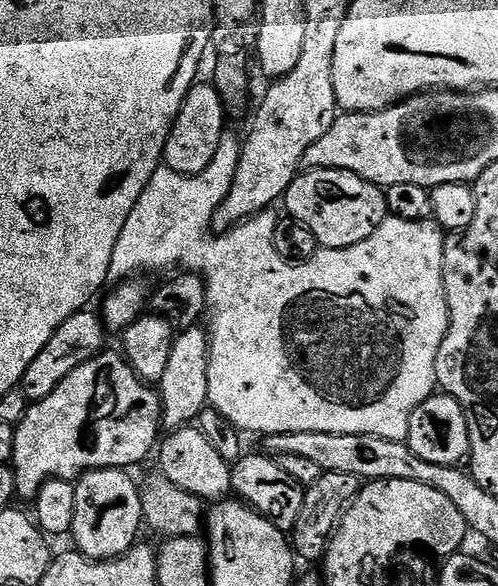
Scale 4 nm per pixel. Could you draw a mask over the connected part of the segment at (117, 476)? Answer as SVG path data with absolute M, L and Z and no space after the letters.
M127 469L90 470L81 474L76 482L74 524L70 538L76 541L75 549L87 558L103 560L117 558L137 545L144 522L141 487L131 478Z

